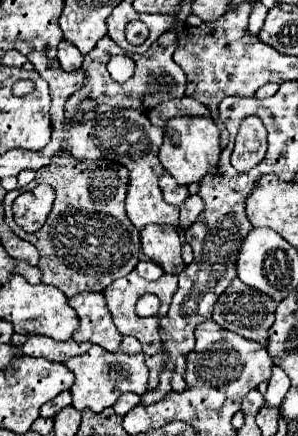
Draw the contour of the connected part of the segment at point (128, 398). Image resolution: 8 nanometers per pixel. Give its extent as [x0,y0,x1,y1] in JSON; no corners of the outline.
[113,393,141,415]

